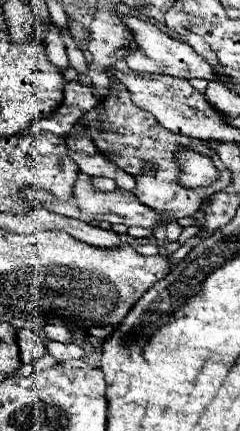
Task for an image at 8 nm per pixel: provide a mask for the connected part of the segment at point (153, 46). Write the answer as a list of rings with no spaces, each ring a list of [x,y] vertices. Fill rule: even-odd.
[[[122,18],[122,22],[132,30],[136,44],[132,46],[132,54],[126,58],[128,66],[136,72],[146,72],[146,74],[168,74],[184,80],[192,78],[206,78],[206,80],[216,80],[218,74],[212,70],[210,62],[204,60],[188,42],[178,40],[156,28],[152,22],[144,22],[138,18]]]

